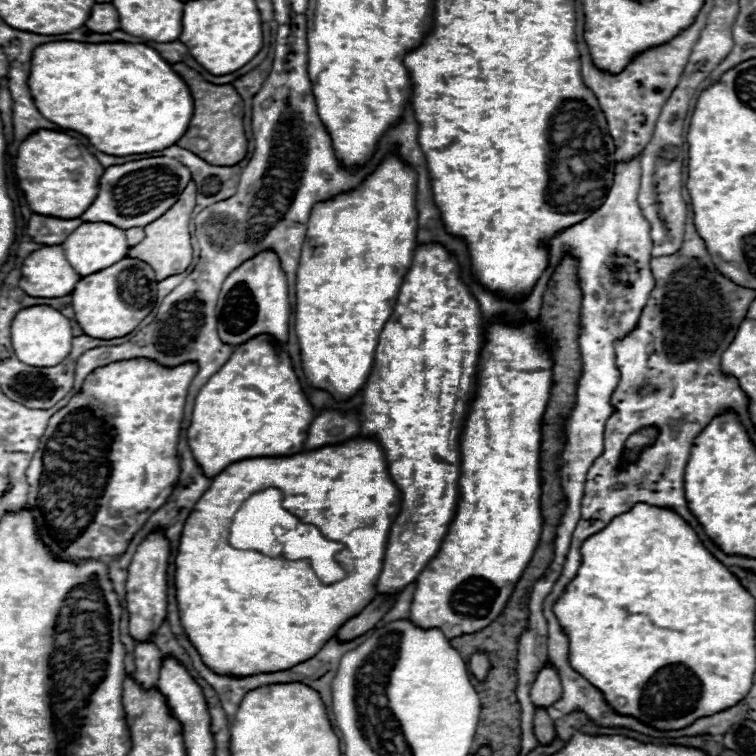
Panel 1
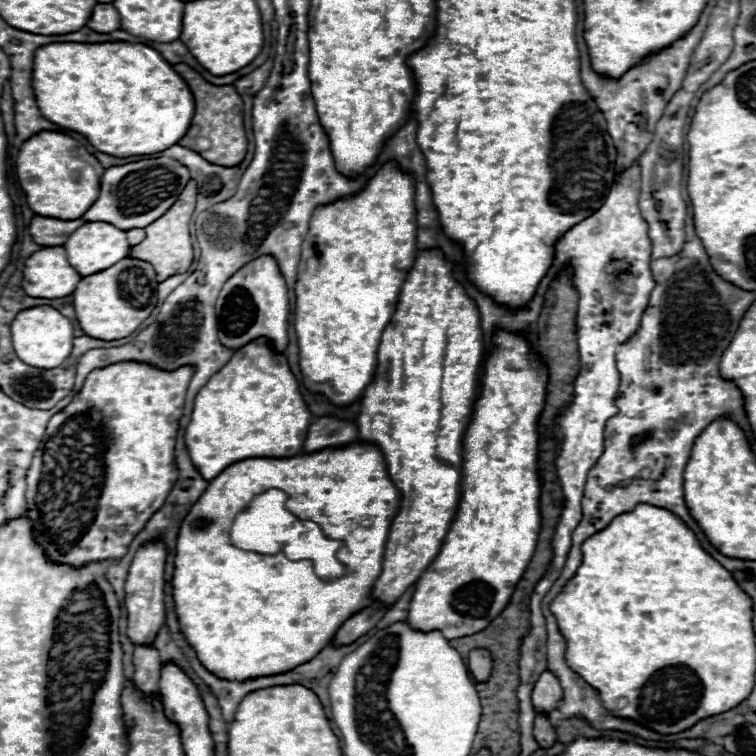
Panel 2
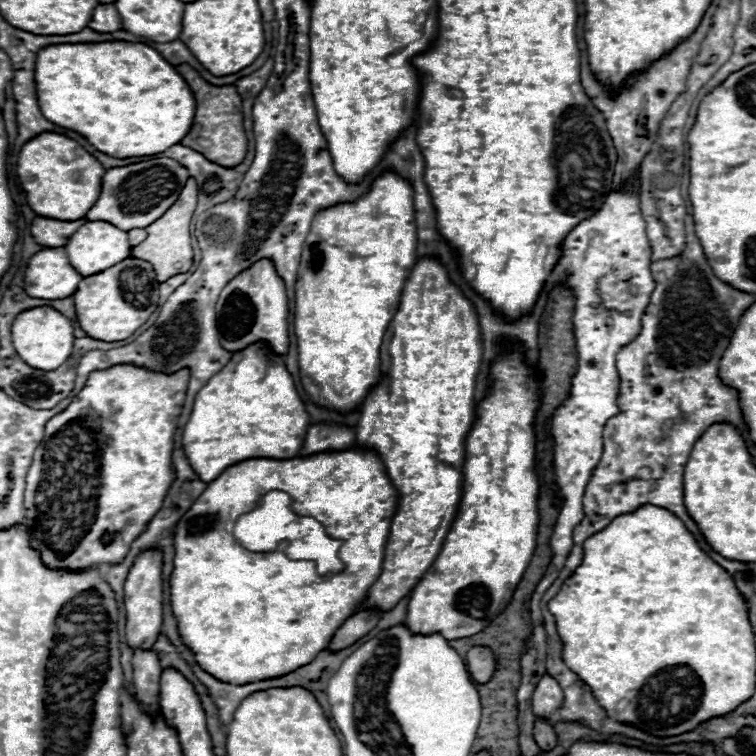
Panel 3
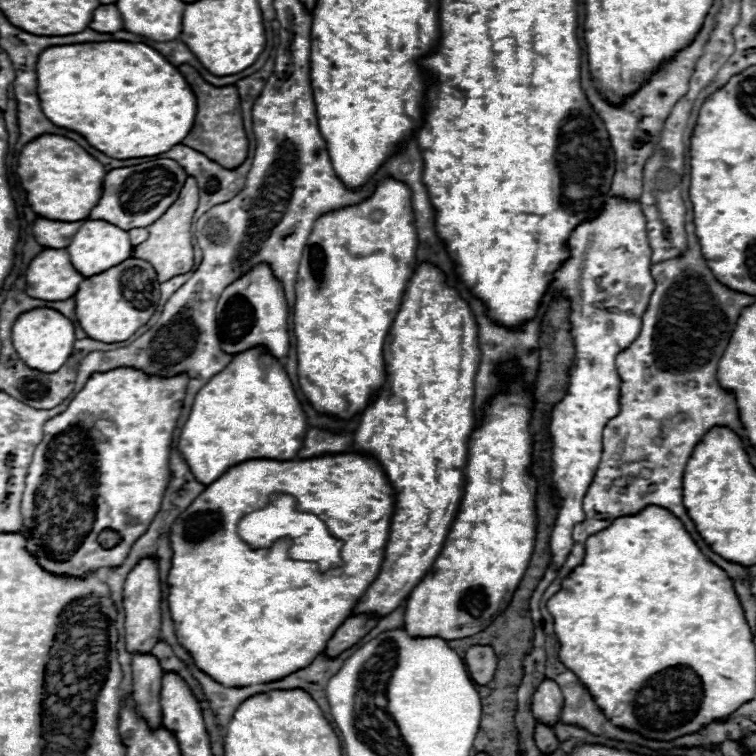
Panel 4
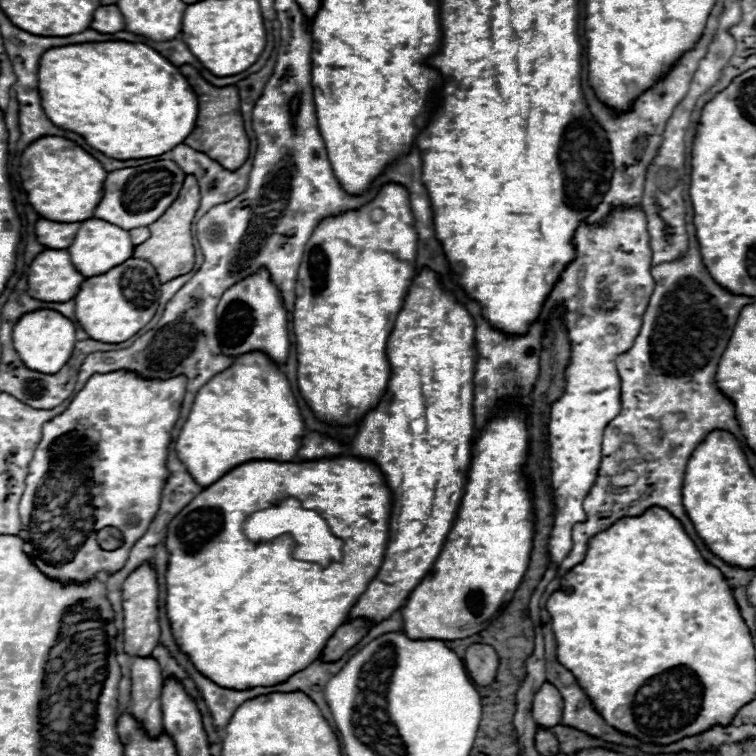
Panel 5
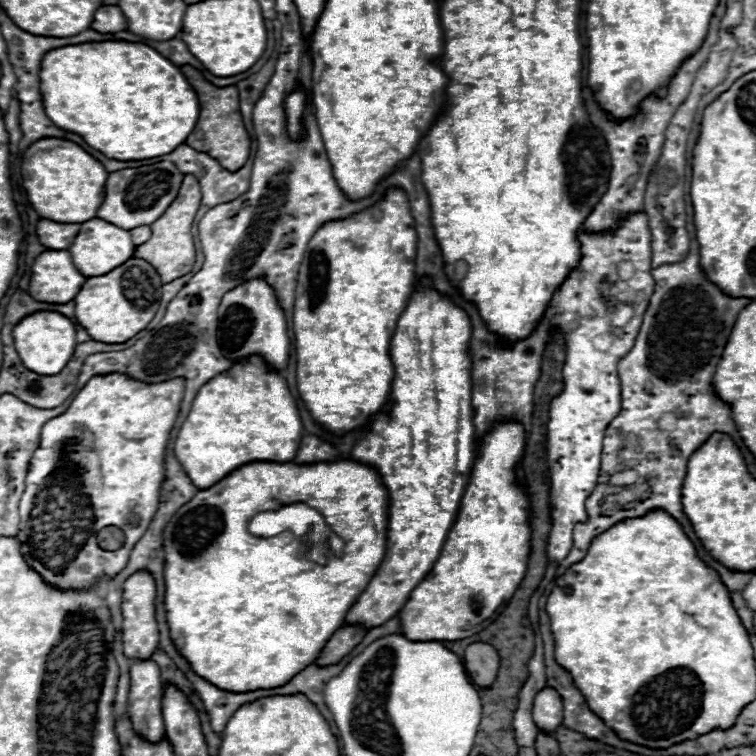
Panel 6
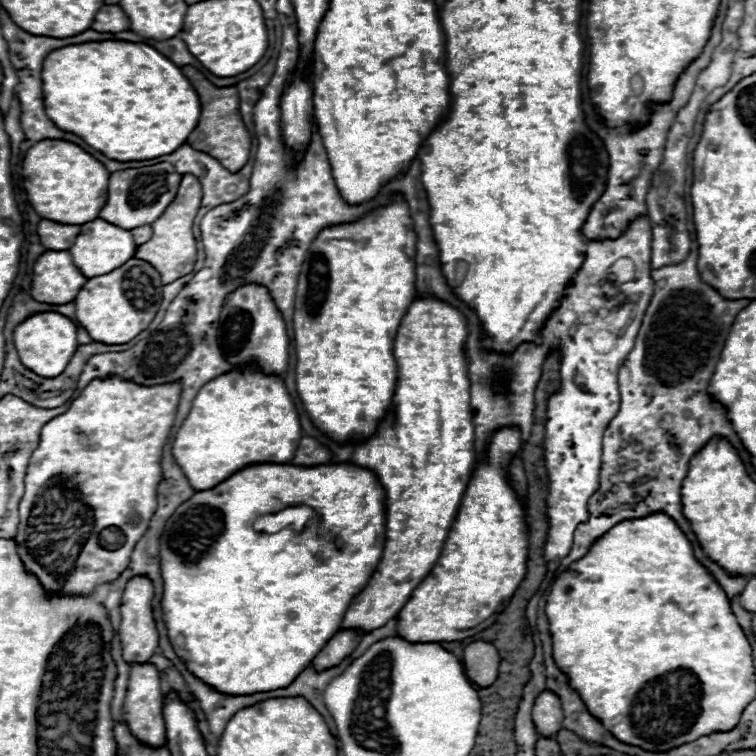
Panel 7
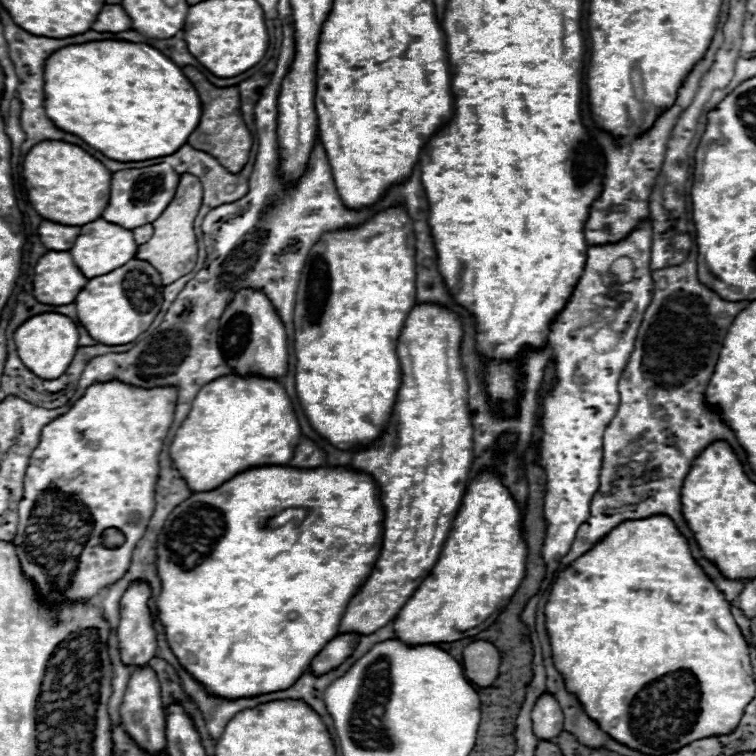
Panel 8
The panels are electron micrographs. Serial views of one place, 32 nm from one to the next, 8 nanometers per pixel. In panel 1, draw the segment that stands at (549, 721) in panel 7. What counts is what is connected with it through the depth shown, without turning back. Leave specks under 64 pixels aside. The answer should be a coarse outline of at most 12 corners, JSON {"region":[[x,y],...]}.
{"region":[[548,664],[538,672],[530,696],[550,708],[562,696],[560,676]]}

